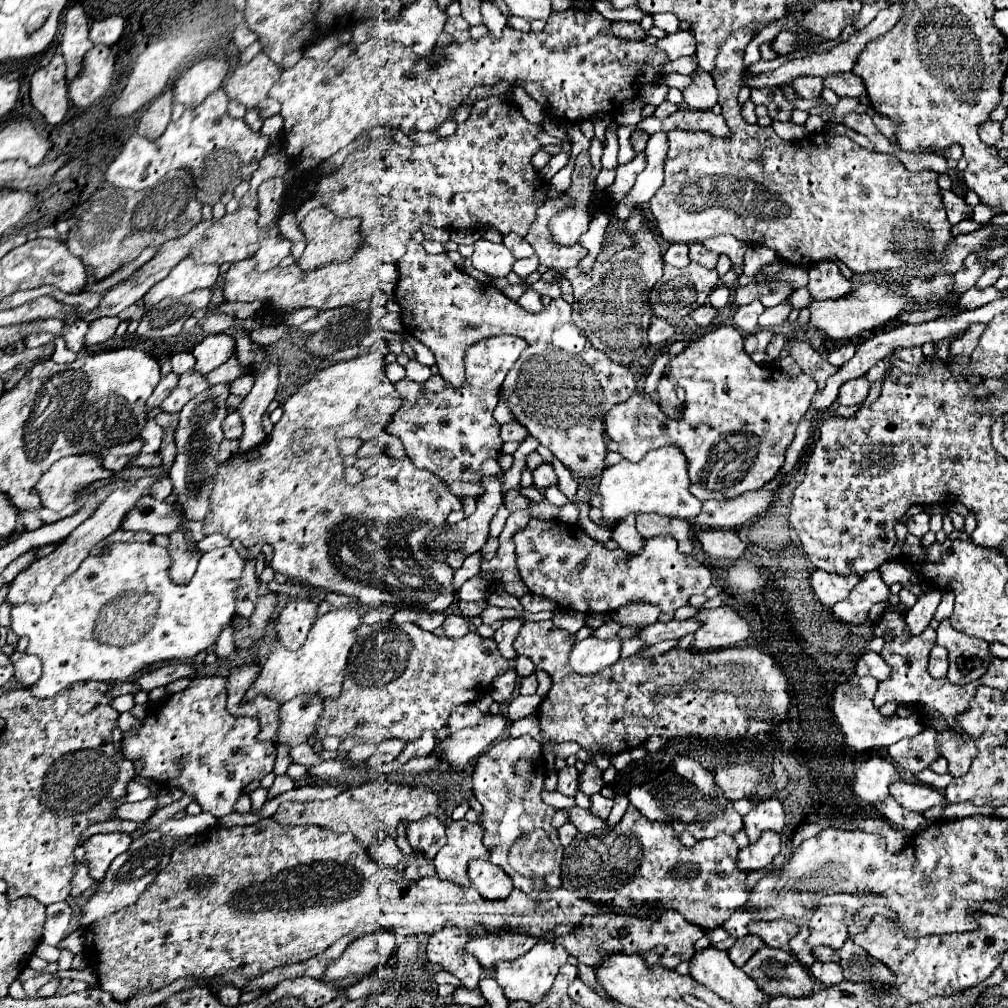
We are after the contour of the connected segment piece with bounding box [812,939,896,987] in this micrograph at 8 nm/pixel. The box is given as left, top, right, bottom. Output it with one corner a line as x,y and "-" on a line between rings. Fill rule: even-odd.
846,941
842,949
834,951
828,947
814,947
812,955
816,961
836,961
844,969
844,979
850,981
878,981
888,987
896,985
894,973
880,961
872,959
862,947
858,947
854,941

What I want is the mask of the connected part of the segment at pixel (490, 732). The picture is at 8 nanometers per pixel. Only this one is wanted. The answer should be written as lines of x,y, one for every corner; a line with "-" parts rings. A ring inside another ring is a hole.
486,713
484,721
476,727
470,729
462,729
452,733
452,737
448,741
444,741
444,753
434,757
448,761
452,767
456,769
464,769
472,759
476,759
478,755
482,755
504,731
506,731
506,717
502,713

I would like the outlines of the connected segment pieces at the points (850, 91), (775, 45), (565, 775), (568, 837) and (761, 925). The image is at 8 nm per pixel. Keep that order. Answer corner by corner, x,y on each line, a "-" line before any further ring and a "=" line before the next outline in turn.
848,71
848,73
834,73
830,77
824,77
822,83
824,83
824,87
830,87
832,91
836,91
838,97
844,97
844,95
858,97
858,95
866,93
864,83
852,71
=
792,31
778,33
778,37
772,41
770,49
778,55
788,55
792,49
796,49
796,35
=
564,767
558,771
558,793
574,797
578,791
578,771
574,767
=
566,823
566,825
562,825
560,827
560,831
558,831
558,837
560,837
560,843
562,843
562,847
566,847
572,839
574,839
574,835
576,835
578,831
576,831
576,827
572,825
572,823
=
756,921
750,923
750,933
760,937
766,945
774,949
782,949
794,935
800,931
800,923
796,921

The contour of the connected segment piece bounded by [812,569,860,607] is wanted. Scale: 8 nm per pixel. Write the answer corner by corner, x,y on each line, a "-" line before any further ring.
814,571
812,573
812,587
814,593
820,597
824,605
834,605
836,601
842,601
848,597
852,585
856,585
860,577
840,577
836,573
824,573
824,571

